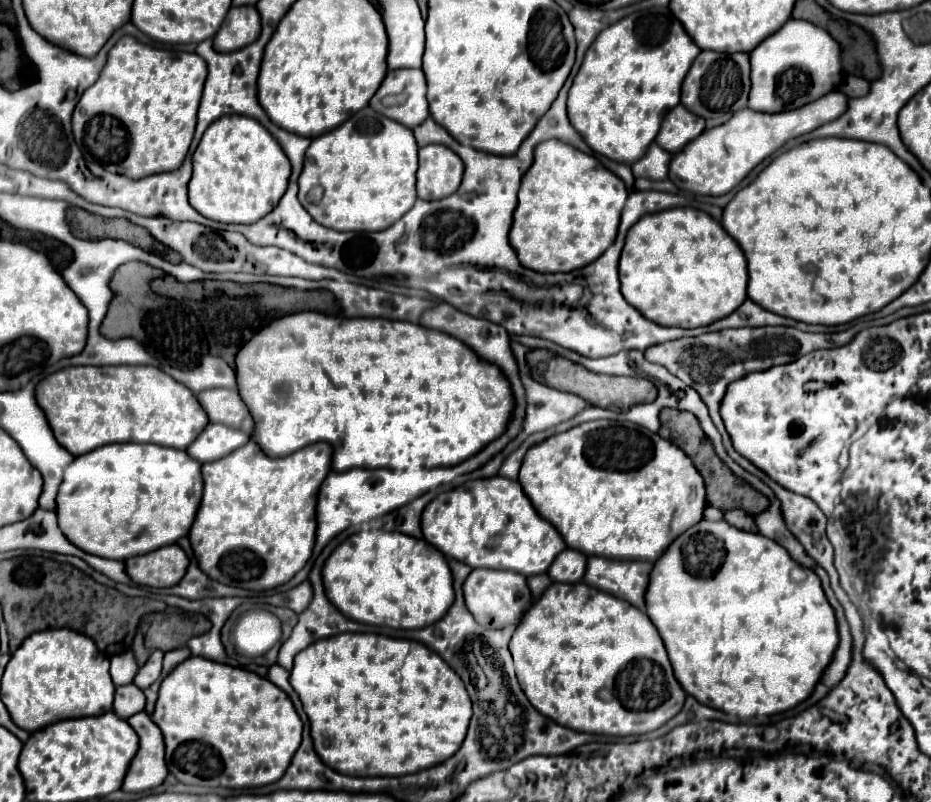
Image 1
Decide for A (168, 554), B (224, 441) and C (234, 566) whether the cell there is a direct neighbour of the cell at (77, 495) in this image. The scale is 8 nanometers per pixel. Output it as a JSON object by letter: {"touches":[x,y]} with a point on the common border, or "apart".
{"A":{"touches":[150,551]},"B":{"touches":[192,458]},"C":{"touches":[200,499]}}

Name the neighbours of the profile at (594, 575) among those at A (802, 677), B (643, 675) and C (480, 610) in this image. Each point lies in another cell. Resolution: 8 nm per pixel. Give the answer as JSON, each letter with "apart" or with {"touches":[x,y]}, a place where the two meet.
{"A":{"touches":[646,587]},"B":{"touches":[613,595]},"C":"apart"}

